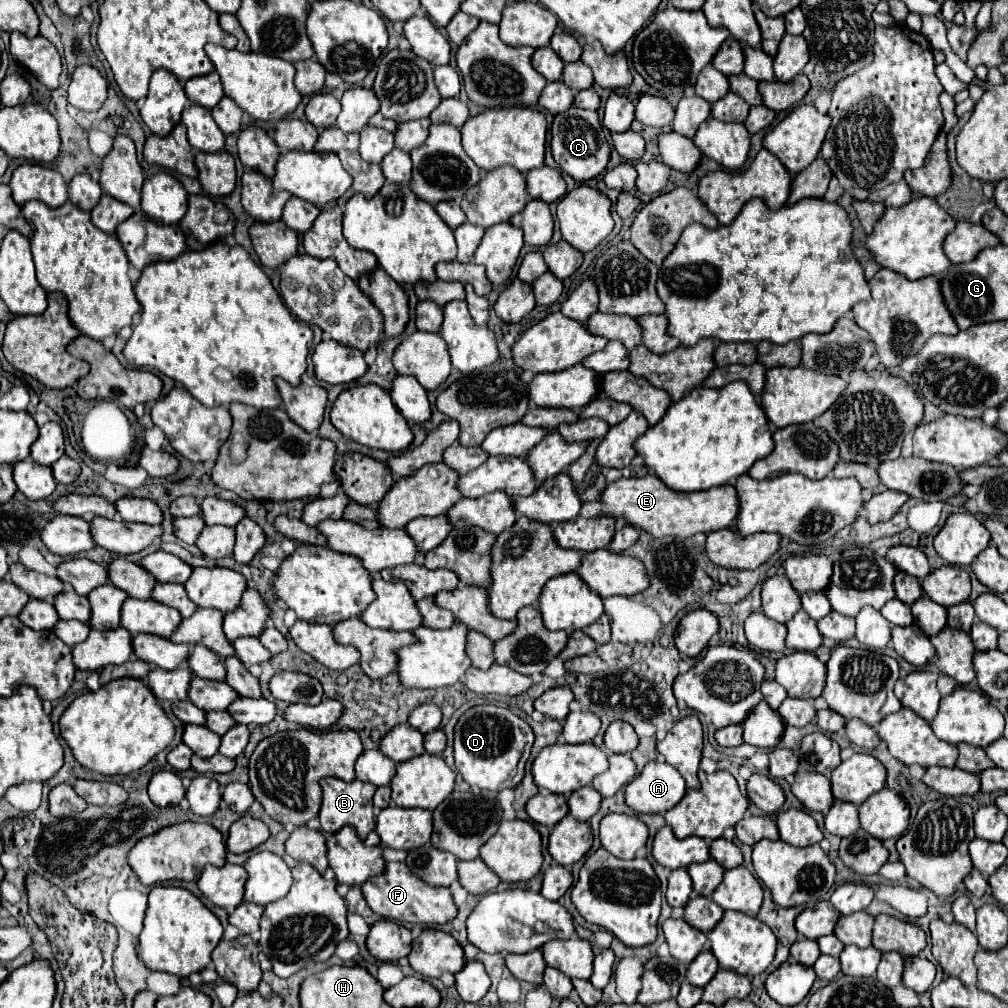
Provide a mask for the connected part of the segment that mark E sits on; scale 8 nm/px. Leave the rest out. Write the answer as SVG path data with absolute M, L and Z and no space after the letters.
M647 473L639 479L617 479L609 483L601 495L601 513L605 517L619 519L623 517L629 525L647 531L653 537L693 537L695 533L711 533L715 529L731 527L735 523L735 487L711 487L711 491L680 493L667 491L655 475Z

